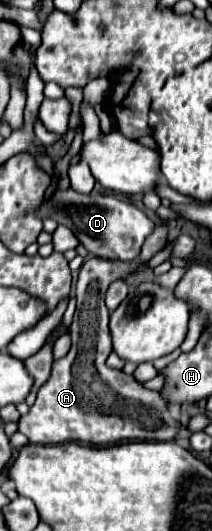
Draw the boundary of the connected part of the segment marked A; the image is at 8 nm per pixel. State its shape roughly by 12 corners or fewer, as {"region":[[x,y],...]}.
{"region":[[84,261],[72,347],[18,421],[30,443],[172,441],[160,391],[112,369],[104,293],[136,263]]}

